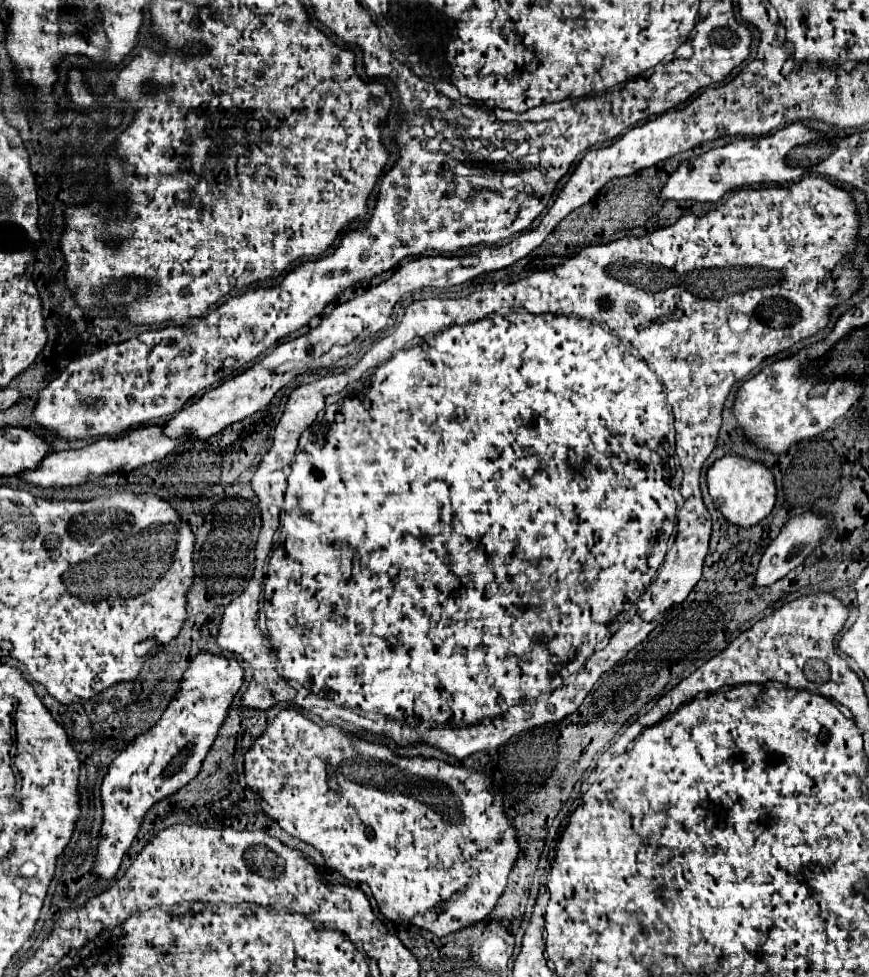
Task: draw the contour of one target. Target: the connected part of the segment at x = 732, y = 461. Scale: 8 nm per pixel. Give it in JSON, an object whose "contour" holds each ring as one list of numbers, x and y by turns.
{"contour":[[724,455,712,463,712,467,708,469,706,481,716,507,734,525,752,527,762,519,766,519,774,509,774,503,776,503,774,475,764,463,758,463,740,455]]}

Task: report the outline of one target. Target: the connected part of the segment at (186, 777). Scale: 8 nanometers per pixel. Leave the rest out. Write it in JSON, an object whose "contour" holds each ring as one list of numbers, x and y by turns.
{"contour":[[200,651,182,675,176,695,170,699,160,721,138,735,112,761,102,783,104,823,100,829,100,845,96,853,94,873,112,879,120,867,124,853,130,849,144,815,162,799,174,795,188,785,202,767,222,723,228,717,234,695,244,681,244,669,236,659,226,659,210,651]]}

